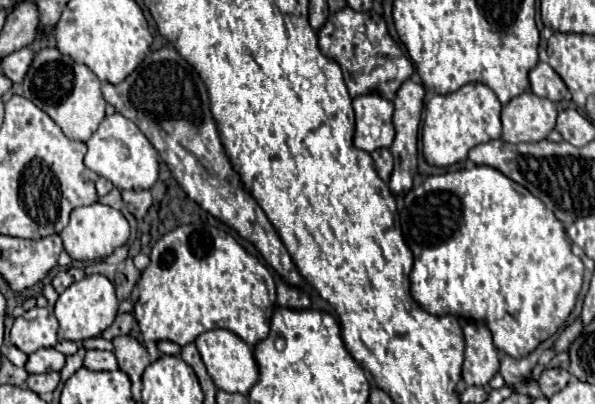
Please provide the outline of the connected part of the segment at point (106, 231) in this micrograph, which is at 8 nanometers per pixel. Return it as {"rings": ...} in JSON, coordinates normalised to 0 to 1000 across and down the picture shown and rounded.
{"rings":[[[158,502],[148,512],[128,512],[118,527],[118,547],[104,567],[101,587],[108,597],[111,626],[124,646],[165,646],[165,641],[178,641],[195,611],[205,611],[215,597],[218,557],[198,517],[188,517],[188,512],[171,507],[171,502]]]}

